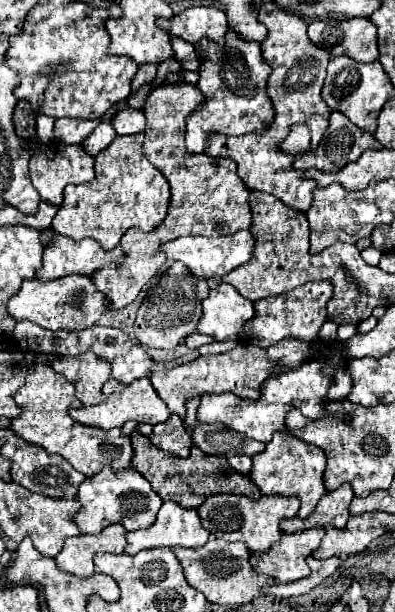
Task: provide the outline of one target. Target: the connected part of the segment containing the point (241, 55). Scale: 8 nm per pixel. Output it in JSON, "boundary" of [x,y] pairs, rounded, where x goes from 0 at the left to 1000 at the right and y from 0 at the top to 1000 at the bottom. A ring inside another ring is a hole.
{"boundary":[[[572,54],[572,70],[547,74],[527,70],[506,80],[511,70],[496,74],[496,83],[511,96],[506,132],[501,142],[522,155],[516,175],[501,175],[471,194],[471,243],[481,250],[516,250],[527,234],[527,221],[618,221],[618,217],[658,217],[689,204],[689,165],[673,152],[673,136],[689,119],[689,109],[668,103],[663,83],[653,70],[618,67],[597,54]]]}

